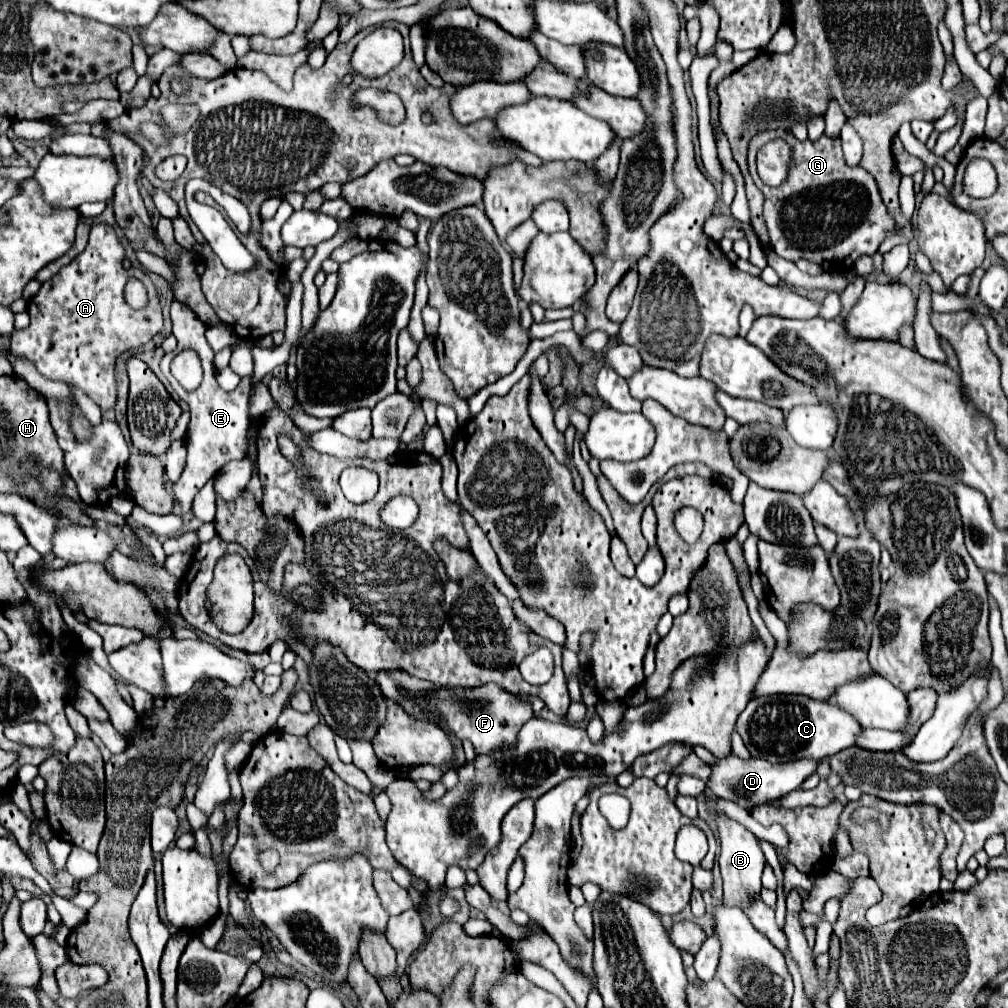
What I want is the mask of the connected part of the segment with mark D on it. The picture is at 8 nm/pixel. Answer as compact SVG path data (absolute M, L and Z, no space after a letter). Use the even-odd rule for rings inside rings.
M732 752L724 758L716 758L716 762L712 764L712 774L710 774L706 786L710 788L710 792L714 796L718 796L722 800L732 800L740 808L750 810L760 804L776 802L776 800L784 798L786 794L798 790L802 786L802 782L816 772L818 762L820 760L816 760L816 758L802 758L802 760L772 764L764 758L746 758L744 760Z

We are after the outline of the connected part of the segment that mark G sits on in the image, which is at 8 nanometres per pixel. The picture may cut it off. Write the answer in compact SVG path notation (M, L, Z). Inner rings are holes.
M768 130L750 140L748 170L754 184L766 198L764 220L770 232L770 244L776 248L778 256L790 262L806 258L820 264L824 272L848 274L852 272L856 258L862 254L872 256L884 240L884 234L894 226L886 206L882 204L876 180L860 166L846 166L840 140L822 136L816 144L812 144L810 140L798 142L792 132ZM776 138L790 144L792 160L786 182L778 188L770 188L756 174L756 154L762 144Z

